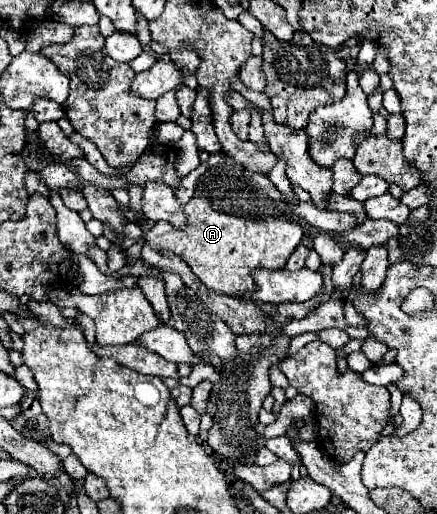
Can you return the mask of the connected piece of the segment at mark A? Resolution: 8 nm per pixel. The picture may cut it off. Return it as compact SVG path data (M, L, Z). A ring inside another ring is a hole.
M204 190L195 191L193 199L185 205L185 213L187 213L187 229L179 231L179 229L173 229L169 223L159 221L147 233L143 233L143 241L151 249L155 249L159 253L171 251L171 253L179 255L191 267L195 277L209 291L221 293L221 295L241 297L247 291L255 291L253 271L255 269L283 269L283 265L287 263L287 259L291 257L291 253L297 249L297 245L303 239L301 225L295 219L291 219L291 217L275 217L275 215L267 215L267 217L237 217L237 215L219 213L217 209L211 207L207 192Z

